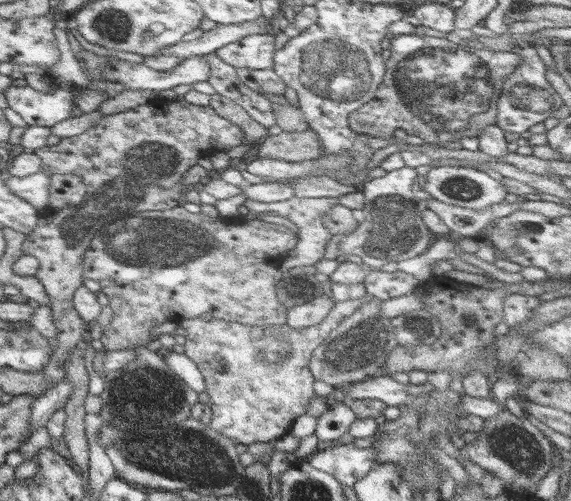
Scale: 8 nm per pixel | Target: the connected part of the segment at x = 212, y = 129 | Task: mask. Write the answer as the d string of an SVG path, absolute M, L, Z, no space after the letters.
M178 98L175 101L161 102L161 106L145 104L118 114L103 115L97 124L87 131L74 137L62 138L56 145L42 146L32 151L40 158L41 169L50 174L73 174L82 179L86 191L79 211L58 210L49 218L41 217L33 230L24 236L21 244L22 254L32 256L39 263L34 277L43 285L49 298L48 307L56 331L57 345L41 370L49 384L54 385L57 381L65 379L63 362L67 360L69 352L76 348L75 344L79 340L87 339L88 333L83 329L82 320L73 308L72 298L75 289L82 285L81 256L89 249L89 242L95 236L95 232L99 231L101 234L105 226L113 226L113 233L125 230L125 226L133 222L133 216L143 211L175 209L180 205L189 213L199 213L199 205L183 201L186 188L182 186L182 177L186 170L196 164L199 157L209 157L225 147L231 149L239 146L243 134L239 126L216 116L209 106L192 106Z

